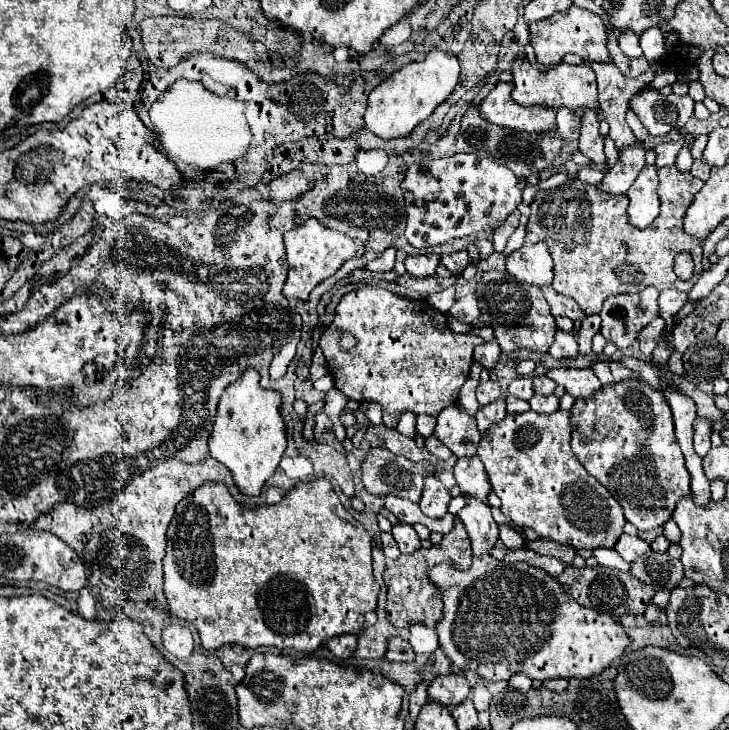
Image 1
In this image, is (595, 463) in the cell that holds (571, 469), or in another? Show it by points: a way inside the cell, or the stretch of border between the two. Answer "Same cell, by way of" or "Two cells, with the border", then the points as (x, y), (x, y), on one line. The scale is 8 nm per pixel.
Two cells, with the border (571, 411), (571, 448), (574, 455), (588, 470), (588, 473), (600, 481), (614, 496), (614, 499), (622, 506), (627, 520)

